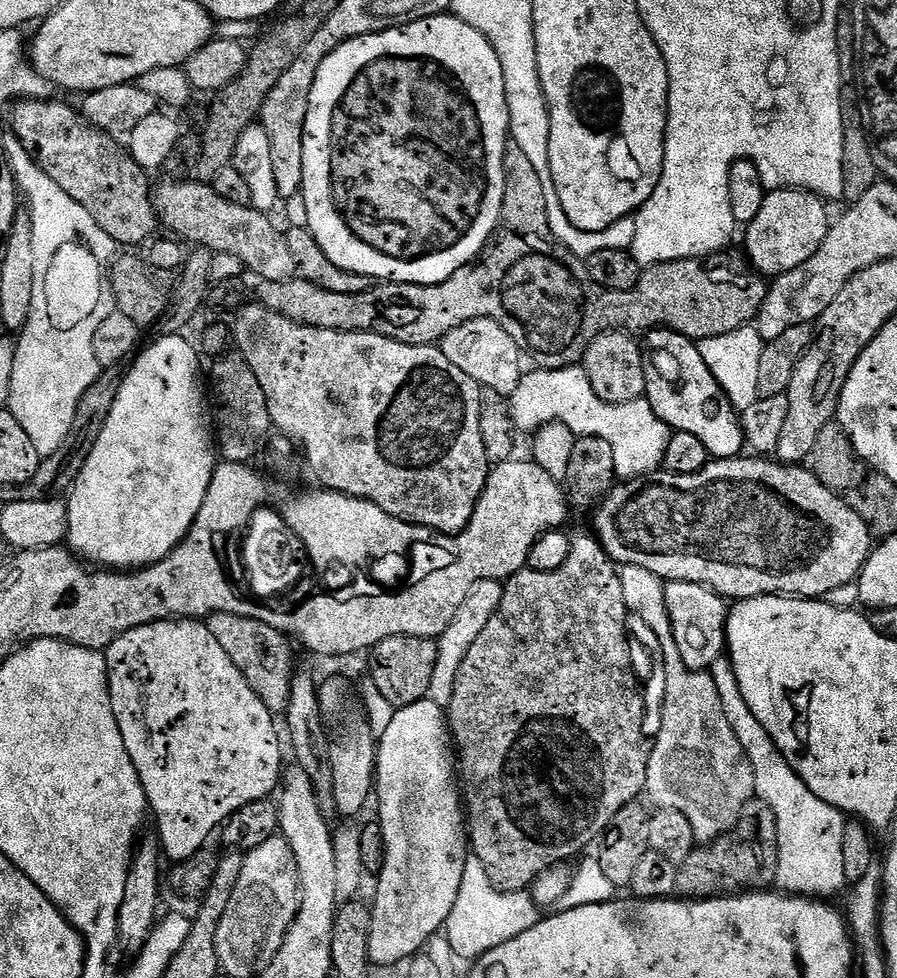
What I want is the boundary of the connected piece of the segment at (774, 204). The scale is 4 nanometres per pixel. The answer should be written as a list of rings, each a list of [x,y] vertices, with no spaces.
[[[798,188],[769,191],[762,202],[762,210],[758,210],[758,218],[754,218],[754,222],[746,225],[745,232],[748,233],[744,236],[742,248],[747,255],[749,265],[765,278],[775,278],[798,270],[798,266],[802,266],[802,262],[807,262],[808,259],[814,258],[814,254],[818,254],[818,246],[822,246],[822,242],[826,238],[830,227],[828,208],[829,205],[819,196],[815,196],[813,192],[802,192]]]

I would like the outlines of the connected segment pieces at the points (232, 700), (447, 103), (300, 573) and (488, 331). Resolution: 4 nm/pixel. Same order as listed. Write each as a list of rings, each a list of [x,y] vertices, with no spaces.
[[[173,618],[171,620],[159,620],[146,626],[138,626],[122,638],[118,638],[106,649],[106,659],[108,661],[108,685],[110,686],[110,702],[114,706],[114,718],[118,722],[118,730],[122,730],[122,742],[126,742],[126,750],[130,754],[130,762],[134,762],[134,770],[138,770],[138,778],[144,787],[144,793],[148,799],[148,807],[151,815],[156,815],[156,828],[160,846],[165,857],[168,856],[172,862],[181,862],[195,856],[196,852],[203,849],[208,839],[212,836],[212,831],[219,829],[230,817],[242,806],[253,804],[259,800],[269,799],[277,791],[282,780],[282,767],[284,756],[280,753],[280,736],[276,733],[274,714],[254,694],[250,682],[230,662],[230,654],[222,650],[214,634],[210,634],[207,623],[195,620],[181,620]]]
[[[441,14],[431,16],[425,20],[419,19],[409,24],[402,24],[398,28],[391,28],[385,32],[375,32],[369,36],[354,38],[350,42],[338,46],[338,50],[330,53],[326,62],[322,62],[322,66],[318,66],[314,86],[310,90],[310,106],[306,114],[304,141],[302,142],[302,201],[304,200],[304,212],[308,215],[306,227],[318,242],[318,246],[322,246],[326,258],[330,258],[330,262],[334,262],[334,266],[338,266],[347,272],[371,276],[373,281],[376,282],[391,282],[394,284],[441,284],[446,282],[446,278],[450,278],[450,274],[454,274],[454,270],[462,270],[462,266],[471,264],[484,251],[485,246],[488,245],[488,239],[491,238],[497,224],[500,223],[500,211],[504,201],[504,150],[509,143],[507,94],[506,84],[503,81],[502,63],[499,61],[499,56],[495,53],[491,42],[473,26],[460,20],[456,15]]]
[[[265,506],[254,513],[249,525],[251,528],[248,544],[244,548],[248,585],[253,595],[260,600],[275,599],[277,596],[285,595],[288,591],[291,591],[305,577],[309,563],[308,549],[301,542],[300,536],[295,535],[290,530],[279,511],[274,512],[270,509],[271,507]]]
[[[474,318],[458,326],[458,330],[450,330],[450,334],[439,341],[438,347],[446,358],[450,358],[450,362],[454,362],[454,366],[458,366],[458,370],[462,370],[462,374],[474,378],[481,389],[498,390],[498,394],[506,397],[511,397],[512,392],[518,390],[522,375],[522,353],[514,338],[510,338],[510,334],[506,334],[498,322],[490,318]]]

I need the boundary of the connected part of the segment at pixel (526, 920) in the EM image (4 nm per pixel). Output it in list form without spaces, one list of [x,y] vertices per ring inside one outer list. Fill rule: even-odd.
[[[469,855],[466,870],[462,874],[462,886],[458,889],[458,899],[454,901],[454,910],[446,925],[446,937],[453,947],[455,955],[461,960],[475,962],[490,950],[518,938],[530,926],[541,920],[542,912],[527,891],[503,892],[490,882],[486,866],[474,855]]]

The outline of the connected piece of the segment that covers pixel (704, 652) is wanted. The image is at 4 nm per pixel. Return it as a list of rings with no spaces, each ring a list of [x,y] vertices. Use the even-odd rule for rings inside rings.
[[[685,580],[667,581],[664,594],[666,610],[670,614],[670,626],[674,630],[674,642],[678,642],[678,654],[682,654],[682,662],[686,662],[686,666],[695,672],[711,670],[714,662],[721,660],[726,652],[729,601],[716,595],[705,584]]]

